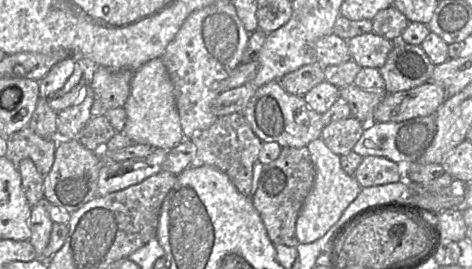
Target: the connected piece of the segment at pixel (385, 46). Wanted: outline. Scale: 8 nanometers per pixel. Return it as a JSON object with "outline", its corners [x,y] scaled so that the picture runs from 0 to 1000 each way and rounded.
{"outline":[[[790,123],[733,149],[744,219],[765,249],[807,253],[835,175],[835,152]]]}

